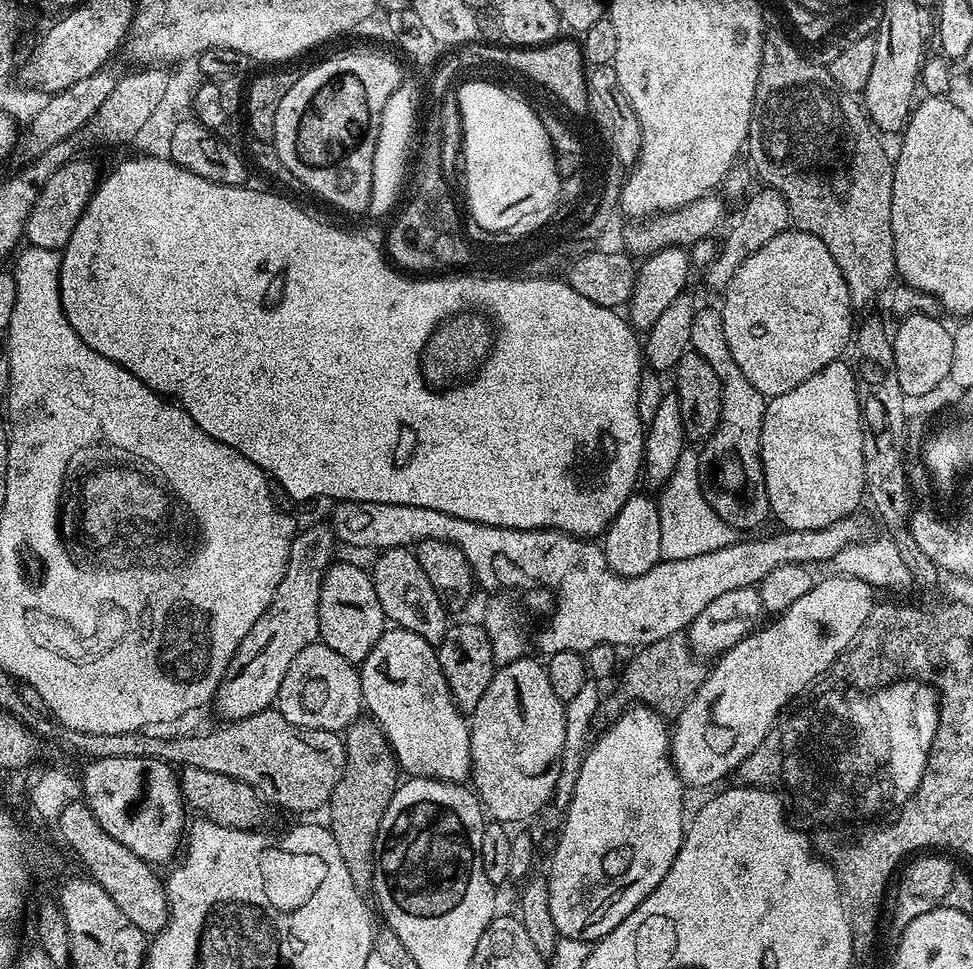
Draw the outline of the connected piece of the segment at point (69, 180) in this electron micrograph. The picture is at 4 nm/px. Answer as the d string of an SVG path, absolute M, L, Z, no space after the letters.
M72 160L62 165L45 184L39 185L34 206L24 221L27 243L33 248L63 250L68 245L70 234L74 234L74 226L78 226L78 218L82 218L97 183L96 168L90 161Z

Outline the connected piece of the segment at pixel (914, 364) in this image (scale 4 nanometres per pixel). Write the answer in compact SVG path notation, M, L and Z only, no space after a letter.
M913 314L899 321L891 337L898 383L905 396L929 393L947 380L954 358L953 333L940 320L929 314Z

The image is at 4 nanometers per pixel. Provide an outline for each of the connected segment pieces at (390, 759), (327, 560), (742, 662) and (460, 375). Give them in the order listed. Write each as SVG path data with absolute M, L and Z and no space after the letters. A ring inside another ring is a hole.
M357 718L343 729L344 769L326 805L327 823L338 850L350 870L350 878L361 894L373 891L376 875L376 839L378 826L386 814L386 806L398 787L398 765L392 747L379 724L371 718ZM332 823L332 824L331 824Z
M327 523L312 524L291 537L288 546L288 569L284 571L278 590L274 590L272 604L250 626L246 638L230 658L224 677L216 688L214 705L221 721L245 720L259 712L269 711L277 703L282 678L290 670L290 662L308 645L317 643L320 634L318 598L324 570L333 563L332 551L338 541Z
M832 574L829 580L813 583L809 592L802 594L794 606L779 613L774 624L761 632L744 636L731 649L715 661L704 685L697 690L692 701L675 717L670 732L670 763L685 785L721 783L723 776L737 771L740 763L766 738L768 722L773 712L792 692L796 692L809 676L823 668L823 663L851 645L868 623L874 609L874 588L869 581L843 574Z
M464 300L460 308L444 312L444 316L428 328L428 336L424 336L420 352L416 352L416 376L420 376L424 392L432 392L432 396L448 396L448 392L472 388L472 384L484 376L484 368L492 364L496 348L500 348L500 320L496 320L484 304L476 304L476 300L468 304L468 300Z

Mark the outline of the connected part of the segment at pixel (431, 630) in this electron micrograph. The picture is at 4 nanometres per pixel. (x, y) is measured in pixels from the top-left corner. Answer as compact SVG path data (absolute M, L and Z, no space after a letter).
M407 547L385 548L377 556L380 557L370 567L370 575L385 617L395 627L410 630L418 634L418 638L426 638L426 642L439 645L449 630L450 616L440 601L440 595L434 586L430 586L430 578L426 578L422 566L418 566L415 551Z

